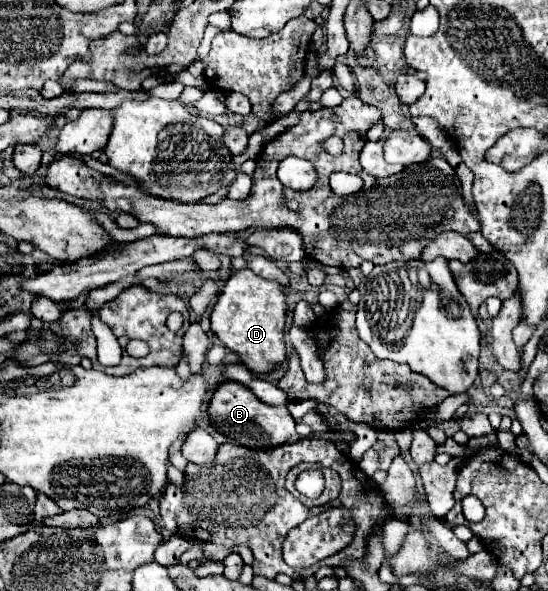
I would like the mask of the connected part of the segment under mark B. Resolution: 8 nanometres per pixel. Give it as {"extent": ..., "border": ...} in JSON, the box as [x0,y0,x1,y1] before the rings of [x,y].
{"extent":[209,380,301,450],"border":[[[231,380],[215,390],[209,402],[209,420],[217,432],[229,436],[239,446],[251,450],[271,450],[301,440],[301,436],[295,430],[295,420],[289,414],[287,406],[267,406],[249,388]]]}

